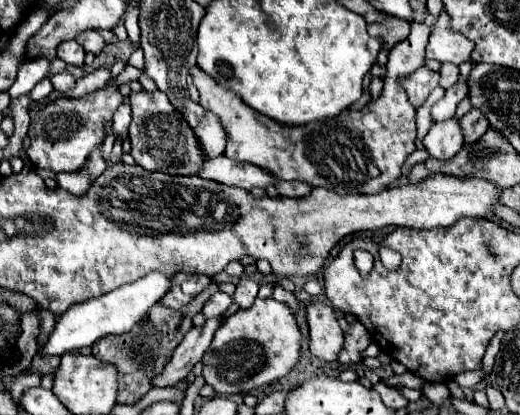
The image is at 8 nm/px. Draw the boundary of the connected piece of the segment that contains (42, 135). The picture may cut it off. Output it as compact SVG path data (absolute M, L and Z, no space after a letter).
M103 88L103 90L97 90L97 92L91 92L87 96L81 96L81 98L57 98L53 102L47 102L47 104L41 104L41 106L35 106L31 108L31 126L29 126L29 132L27 136L31 138L31 146L27 148L27 156L29 160L37 166L37 168L49 168L53 172L75 172L79 170L89 152L103 144L105 140L105 122L113 118L117 106L123 102L123 96L119 94L117 88Z

